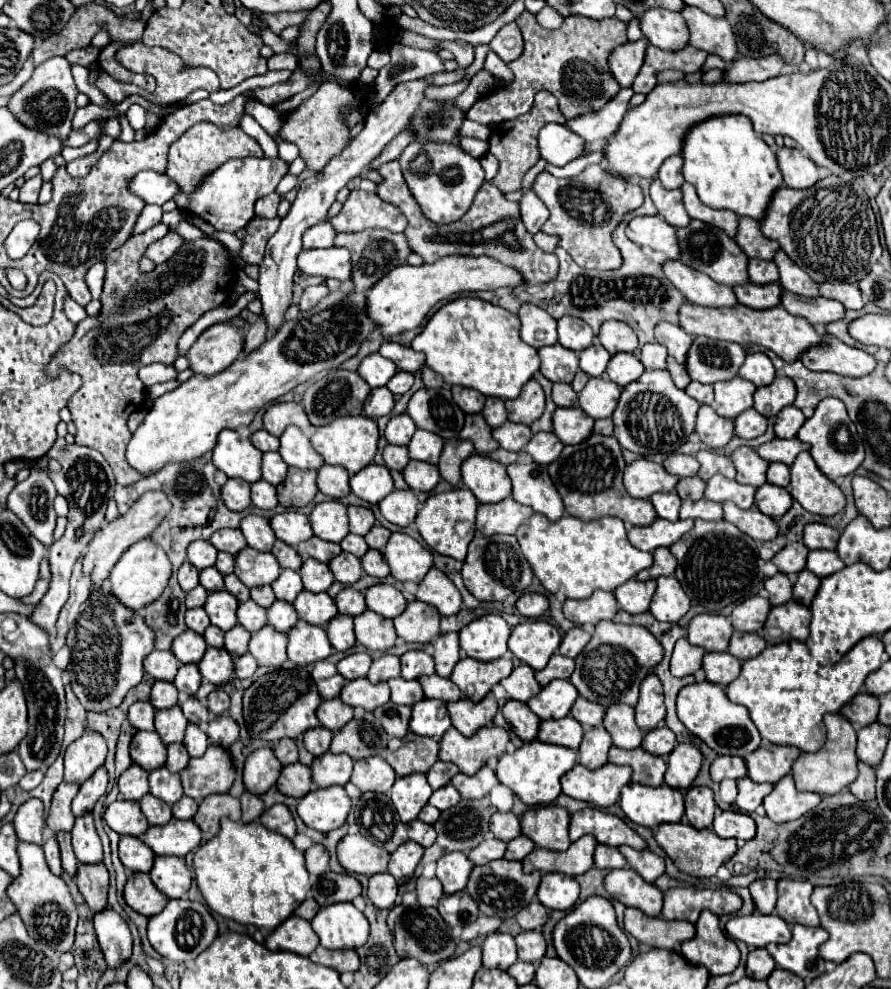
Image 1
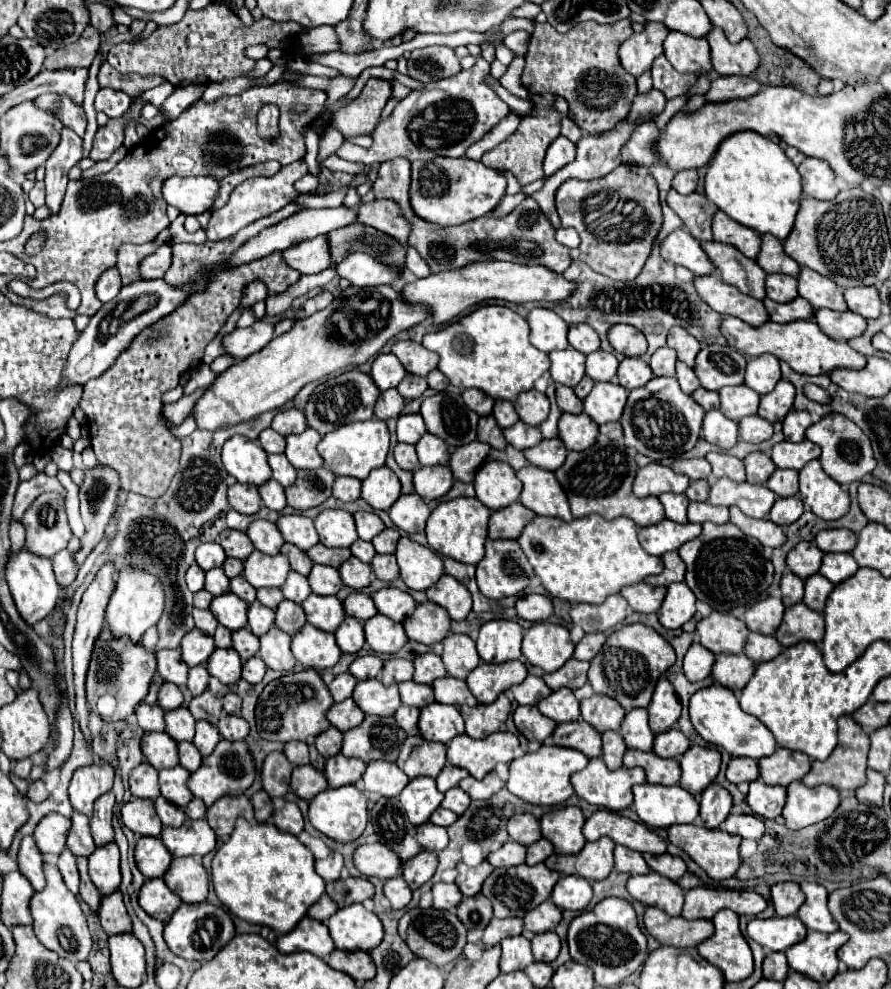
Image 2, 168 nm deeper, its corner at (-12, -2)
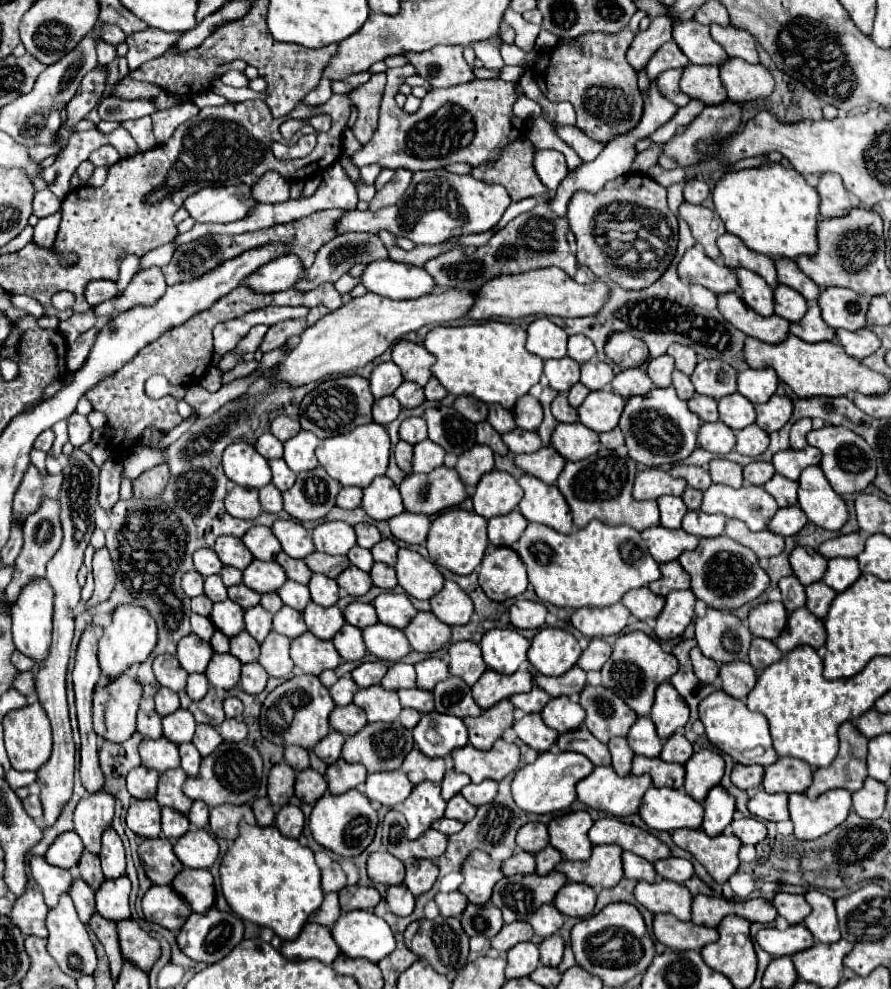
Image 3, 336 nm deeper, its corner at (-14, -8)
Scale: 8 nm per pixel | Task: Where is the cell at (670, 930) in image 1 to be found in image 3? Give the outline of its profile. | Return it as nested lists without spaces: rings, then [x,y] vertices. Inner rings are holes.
[[[668,913],[654,917],[654,935],[662,945],[674,951],[686,951],[686,949],[700,951],[704,945],[718,941],[716,929],[694,925],[692,921],[684,923]]]

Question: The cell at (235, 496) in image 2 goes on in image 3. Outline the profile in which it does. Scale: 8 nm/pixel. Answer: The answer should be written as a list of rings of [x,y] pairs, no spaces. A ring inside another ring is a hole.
[[[236,485],[226,495],[226,511],[238,519],[256,519],[262,513],[262,507],[258,501],[258,491]]]

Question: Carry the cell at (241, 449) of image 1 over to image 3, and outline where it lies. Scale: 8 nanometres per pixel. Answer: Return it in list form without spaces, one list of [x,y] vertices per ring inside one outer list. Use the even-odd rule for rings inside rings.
[[[250,443],[228,445],[222,455],[222,465],[226,477],[242,487],[262,489],[272,481],[268,461]]]

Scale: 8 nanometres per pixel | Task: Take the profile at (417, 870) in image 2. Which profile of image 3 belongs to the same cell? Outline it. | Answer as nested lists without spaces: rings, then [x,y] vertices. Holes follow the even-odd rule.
[[[410,859],[406,861],[406,879],[404,885],[412,891],[414,897],[430,891],[438,877],[438,867],[428,859]]]

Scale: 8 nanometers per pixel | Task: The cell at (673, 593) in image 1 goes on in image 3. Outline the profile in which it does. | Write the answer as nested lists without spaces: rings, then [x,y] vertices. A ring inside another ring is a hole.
[[[690,589],[686,591],[674,591],[666,597],[666,605],[662,613],[656,619],[656,635],[660,639],[672,639],[682,635],[682,631],[690,625],[694,619],[694,593]]]

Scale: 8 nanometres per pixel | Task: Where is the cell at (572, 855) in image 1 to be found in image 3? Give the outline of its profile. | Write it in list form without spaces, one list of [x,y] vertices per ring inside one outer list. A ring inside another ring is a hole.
[[[596,845],[588,861],[562,861],[558,871],[568,877],[568,881],[586,883],[596,889],[614,887],[622,877],[622,849],[618,845]]]

